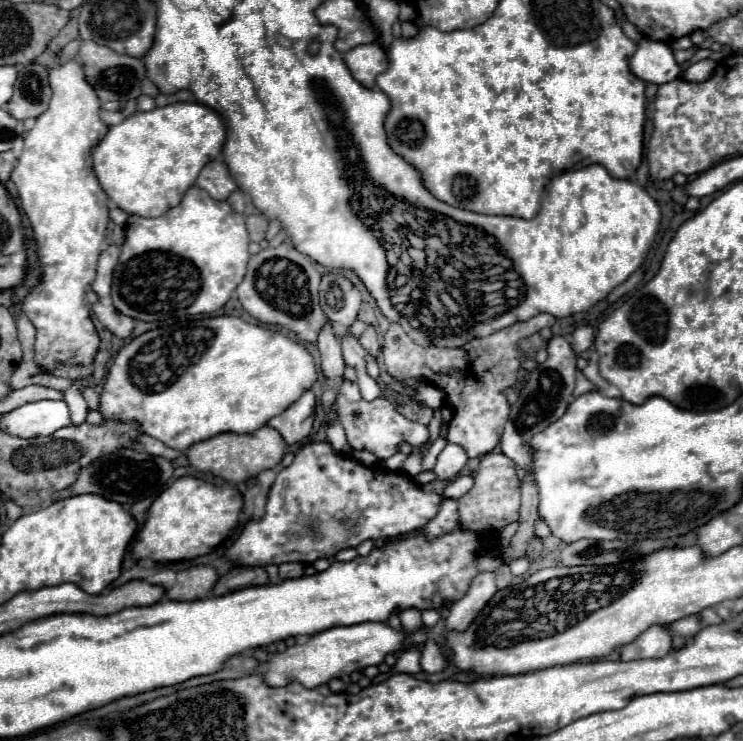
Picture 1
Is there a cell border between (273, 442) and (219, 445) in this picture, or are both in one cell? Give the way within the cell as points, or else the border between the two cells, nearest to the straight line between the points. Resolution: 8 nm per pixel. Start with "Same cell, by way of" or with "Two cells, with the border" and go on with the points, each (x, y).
Same cell, by way of (245, 441)

